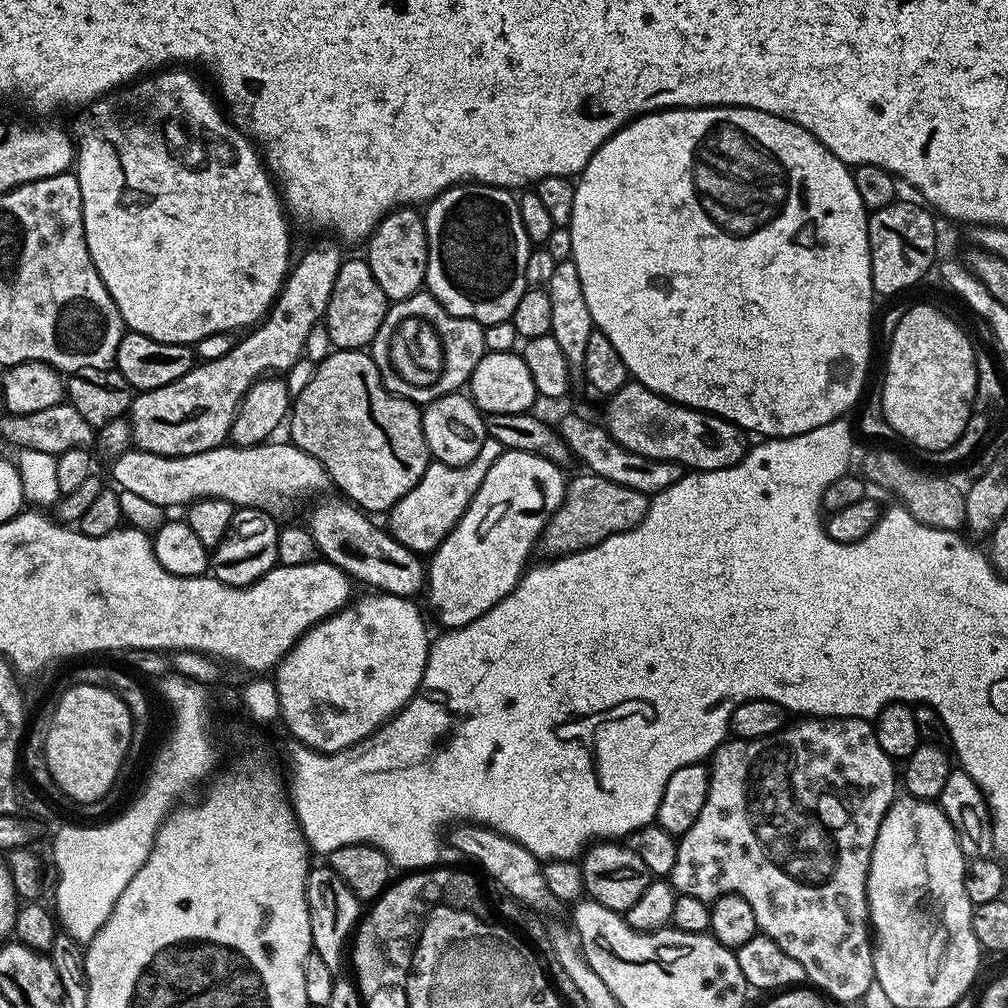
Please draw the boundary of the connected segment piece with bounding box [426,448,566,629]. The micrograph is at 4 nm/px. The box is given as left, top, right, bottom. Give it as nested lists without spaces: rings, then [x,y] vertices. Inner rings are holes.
[[[513,448],[501,451],[498,462],[490,466],[482,486],[478,486],[478,494],[474,494],[466,514],[462,514],[454,530],[431,553],[430,563],[426,568],[426,597],[428,596],[445,629],[461,628],[474,622],[514,591],[529,563],[528,554],[532,546],[534,548],[537,545],[544,525],[564,503],[565,487],[565,473],[554,462],[538,454]]]

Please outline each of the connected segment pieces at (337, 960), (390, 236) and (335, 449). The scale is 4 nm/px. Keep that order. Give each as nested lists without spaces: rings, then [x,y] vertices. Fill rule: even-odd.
[[[327,866],[313,867],[308,873],[306,882],[306,902],[310,910],[310,934],[312,935],[312,951],[333,974],[340,974],[346,968],[344,943],[349,943],[354,929],[362,916],[362,902],[352,893],[350,886],[334,874],[334,870]]]
[[[405,206],[389,212],[380,219],[376,229],[366,241],[368,253],[366,259],[374,278],[378,278],[378,286],[382,286],[382,294],[386,294],[389,301],[405,300],[413,296],[415,292],[425,287],[428,279],[428,235],[424,229],[424,216],[415,207]]]
[[[332,350],[312,369],[306,390],[291,401],[291,443],[306,454],[318,458],[328,471],[329,481],[345,492],[347,499],[365,513],[387,513],[422,478],[430,463],[430,453],[422,430],[422,412],[413,402],[396,396],[384,387],[380,371],[364,350]]]

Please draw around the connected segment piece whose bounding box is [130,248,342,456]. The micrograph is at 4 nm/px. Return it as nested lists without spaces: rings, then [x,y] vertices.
[[[312,248],[300,261],[291,265],[285,279],[284,287],[276,303],[272,305],[267,316],[259,326],[247,333],[245,340],[237,339],[232,348],[222,358],[205,360],[197,363],[182,378],[170,382],[166,386],[152,388],[149,392],[140,392],[132,401],[130,423],[132,438],[137,449],[150,451],[162,456],[185,456],[198,454],[202,450],[221,447],[229,439],[231,424],[235,420],[236,411],[243,402],[244,395],[253,383],[265,374],[284,374],[305,355],[304,347],[312,336],[312,327],[323,321],[324,311],[328,308],[330,294],[334,290],[334,278],[338,278],[338,270],[342,263],[342,255],[336,248]]]

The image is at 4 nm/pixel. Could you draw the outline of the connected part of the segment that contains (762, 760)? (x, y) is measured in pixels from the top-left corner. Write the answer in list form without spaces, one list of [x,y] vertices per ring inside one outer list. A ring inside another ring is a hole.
[[[810,716],[800,718],[797,724],[789,723],[780,731],[754,738],[741,740],[729,738],[712,753],[710,757],[710,771],[708,774],[708,793],[706,802],[702,806],[702,814],[686,830],[686,834],[679,837],[674,858],[674,870],[670,883],[679,895],[698,898],[705,902],[717,900],[720,896],[734,893],[746,898],[750,907],[754,909],[757,929],[763,935],[774,938],[790,958],[802,962],[804,975],[817,989],[822,990],[825,997],[833,996],[836,1000],[848,1004],[851,1000],[863,1001],[864,995],[870,988],[876,975],[872,965],[873,937],[870,935],[870,921],[868,918],[868,871],[870,858],[874,850],[874,838],[878,838],[878,826],[890,810],[892,801],[898,795],[898,768],[894,765],[893,757],[878,746],[875,727],[869,721],[850,718],[849,716]]]

